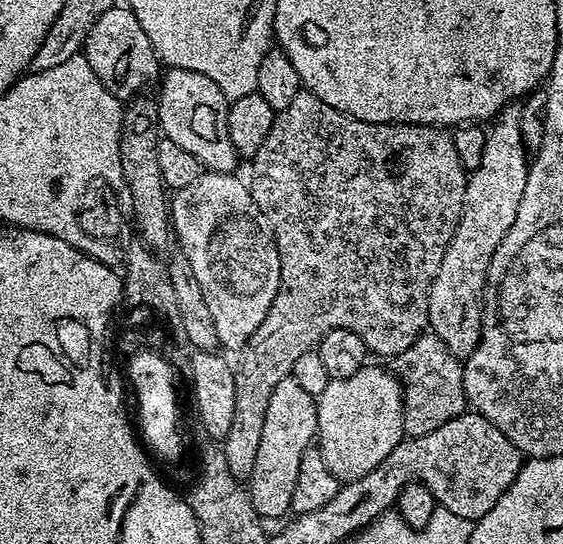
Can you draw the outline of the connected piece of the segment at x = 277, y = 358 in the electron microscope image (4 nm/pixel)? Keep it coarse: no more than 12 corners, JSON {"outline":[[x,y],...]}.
{"outline":[[303,88],[248,185],[280,288],[233,363],[249,479],[268,400],[336,328],[393,360],[468,171],[440,126]]}

